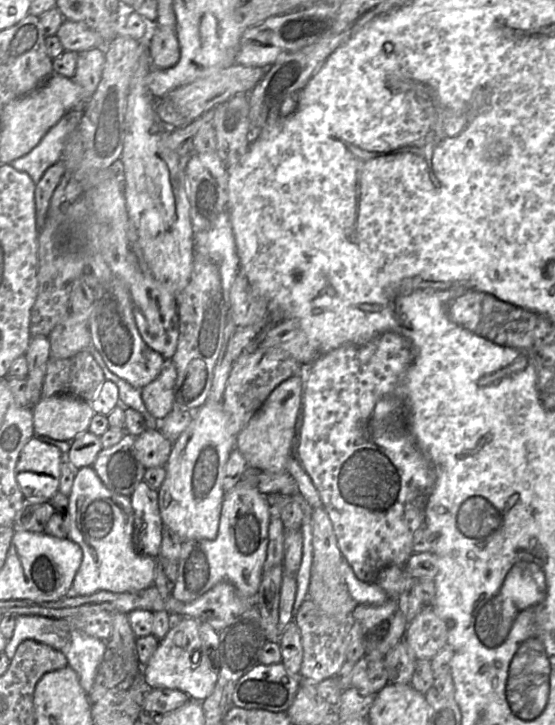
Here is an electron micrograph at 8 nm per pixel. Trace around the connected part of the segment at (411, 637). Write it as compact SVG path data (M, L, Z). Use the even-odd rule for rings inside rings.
M424 607L407 625L404 641L414 657L430 661L447 643L447 626L431 607Z

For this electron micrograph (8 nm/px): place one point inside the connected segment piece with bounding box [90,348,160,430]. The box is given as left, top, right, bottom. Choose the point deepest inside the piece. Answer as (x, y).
(130, 397)

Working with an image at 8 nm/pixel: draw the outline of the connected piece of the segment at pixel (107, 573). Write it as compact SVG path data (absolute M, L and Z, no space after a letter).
M82 467L75 472L68 500L67 538L78 544L83 554L70 594L89 596L98 591L137 592L153 585L156 558L139 555L134 550L134 512L130 496L112 492L92 467Z

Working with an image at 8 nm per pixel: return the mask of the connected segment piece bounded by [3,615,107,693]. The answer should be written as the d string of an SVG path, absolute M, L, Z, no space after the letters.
M19 615L16 616L13 635L8 640L3 651L9 660L14 657L17 647L24 640L34 640L62 652L67 658L68 666L78 675L82 688L87 693L91 690L98 667L107 649L107 641L72 629L66 619L54 619L38 615Z

